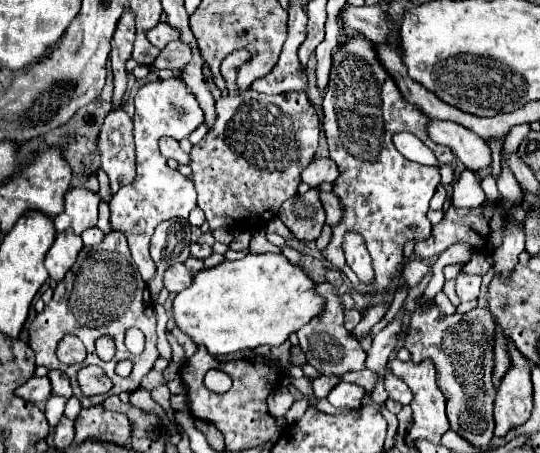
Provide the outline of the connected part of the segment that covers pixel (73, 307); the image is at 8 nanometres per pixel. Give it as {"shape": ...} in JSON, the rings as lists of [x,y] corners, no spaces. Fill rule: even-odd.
{"shape":[[[110,232],[110,234],[104,236],[102,244],[98,244],[98,246],[84,246],[84,248],[80,250],[78,260],[74,262],[74,266],[70,268],[70,272],[64,276],[64,280],[60,280],[60,282],[56,284],[54,296],[52,296],[52,300],[44,306],[44,312],[36,314],[36,318],[30,322],[28,338],[30,338],[28,344],[30,344],[30,348],[32,348],[34,354],[36,354],[36,366],[46,366],[48,370],[52,370],[52,368],[62,370],[62,372],[68,376],[70,386],[72,386],[72,392],[74,392],[74,396],[80,400],[82,408],[86,408],[86,406],[90,408],[90,404],[102,404],[106,396],[114,396],[114,394],[120,394],[120,392],[134,392],[134,390],[140,386],[142,376],[146,376],[146,374],[152,370],[152,366],[154,366],[154,362],[156,362],[156,358],[158,358],[158,350],[156,350],[156,318],[154,318],[154,310],[152,310],[150,292],[148,292],[148,288],[146,288],[146,282],[144,282],[142,276],[138,274],[134,262],[130,260],[130,248],[128,248],[126,236],[124,236],[122,232]],[[128,328],[140,328],[140,330],[144,332],[144,336],[146,336],[146,348],[144,348],[144,352],[142,352],[140,356],[132,356],[132,354],[126,350],[126,346],[124,346],[124,334],[126,334]],[[66,334],[74,334],[74,336],[78,336],[78,338],[84,342],[88,356],[86,356],[86,360],[84,360],[82,364],[66,366],[66,364],[62,364],[62,362],[54,356],[54,350],[56,350],[58,342],[60,342]],[[104,334],[108,334],[108,336],[116,342],[116,346],[118,346],[118,360],[126,360],[126,358],[128,358],[128,360],[134,362],[134,372],[132,372],[128,378],[116,376],[116,374],[114,374],[114,366],[112,366],[112,368],[106,368],[106,362],[102,362],[102,360],[96,356],[94,342],[96,342],[100,336],[104,336]],[[90,364],[96,364],[96,366],[104,366],[104,368],[106,368],[104,372],[106,372],[106,376],[108,376],[108,378],[112,380],[112,384],[114,384],[114,388],[112,388],[108,394],[90,396],[90,398],[82,396],[80,386],[78,386],[78,382],[76,382],[76,372],[78,372],[80,368],[84,368],[84,366],[90,366]]]}

